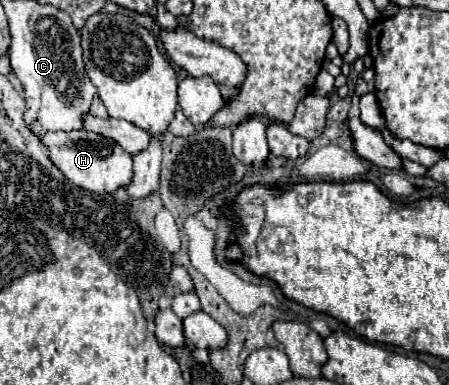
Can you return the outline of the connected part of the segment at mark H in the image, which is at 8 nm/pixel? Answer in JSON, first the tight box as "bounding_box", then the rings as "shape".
{"bounding_box":[42,131,132,193],"shape":[[[56,131],[42,135],[42,145],[50,151],[52,163],[78,187],[94,193],[112,193],[132,183],[132,155],[116,141],[90,131]]]}

